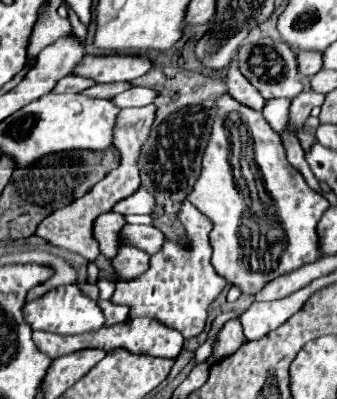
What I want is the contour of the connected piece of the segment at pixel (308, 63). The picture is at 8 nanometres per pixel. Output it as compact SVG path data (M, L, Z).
M299 52L297 70L301 72L301 76L317 74L321 70L321 52Z

